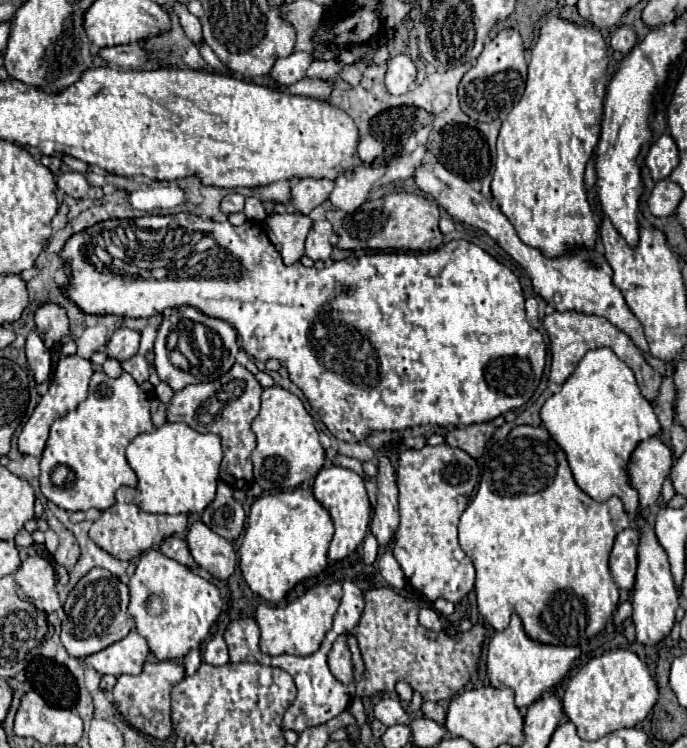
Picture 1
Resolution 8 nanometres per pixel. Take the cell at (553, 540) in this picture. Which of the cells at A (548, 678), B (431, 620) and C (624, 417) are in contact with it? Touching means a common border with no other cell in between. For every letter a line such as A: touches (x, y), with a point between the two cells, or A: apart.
A: touches (530, 637)
B: apart
C: touches (576, 482)

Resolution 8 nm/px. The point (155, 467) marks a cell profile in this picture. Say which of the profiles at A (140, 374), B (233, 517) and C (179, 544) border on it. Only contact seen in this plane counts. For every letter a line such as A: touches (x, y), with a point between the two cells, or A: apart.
A: apart
B: touches (212, 500)
C: apart

